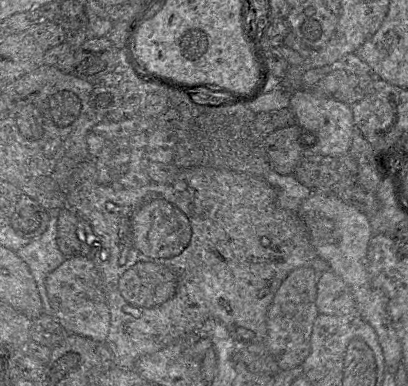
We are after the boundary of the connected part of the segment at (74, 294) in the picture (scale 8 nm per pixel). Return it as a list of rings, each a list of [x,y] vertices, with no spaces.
[[[89,255],[67,257],[45,280],[52,307],[52,318],[69,334],[76,334],[105,344],[110,328],[110,313],[100,276]]]

